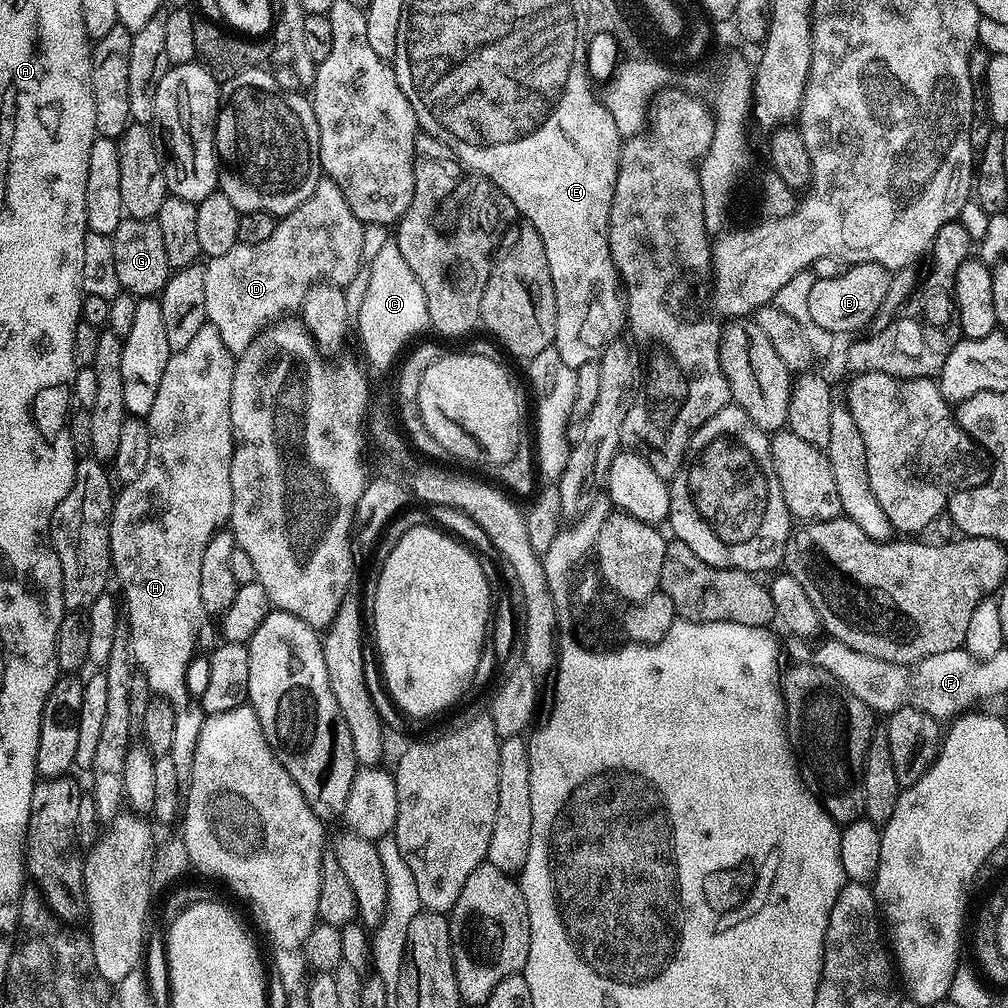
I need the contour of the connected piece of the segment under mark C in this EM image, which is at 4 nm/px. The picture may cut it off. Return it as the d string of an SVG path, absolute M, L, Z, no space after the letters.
M395 238L382 242L376 257L367 261L366 271L366 298L362 298L362 306L354 313L354 328L360 331L360 344L369 364L367 367L384 372L401 359L402 353L416 340L414 338L419 332L429 331L426 294L422 294L422 282L414 278L414 270L410 270L406 258L402 258L402 250L398 250Z

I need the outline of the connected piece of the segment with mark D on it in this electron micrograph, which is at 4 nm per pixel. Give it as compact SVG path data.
M322 178L318 186L314 186L314 194L302 202L288 216L277 219L274 234L266 238L266 242L257 244L241 244L239 242L226 254L211 257L204 264L206 274L206 314L207 323L218 330L222 342L226 342L226 350L234 354L242 353L258 333L264 331L269 324L288 314L291 308L299 309L306 298L306 290L312 283L326 281L330 284L346 285L354 274L362 270L365 263L362 258L362 221L350 210L350 202L342 198L342 190L334 181Z

